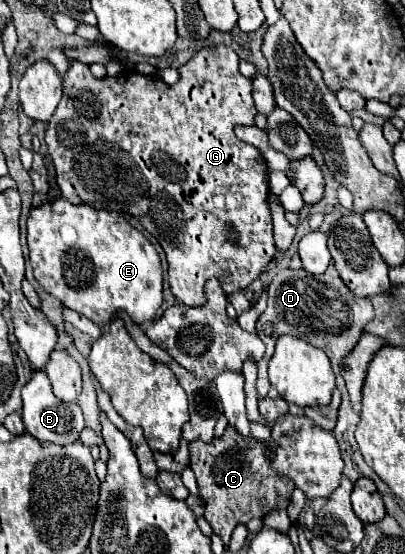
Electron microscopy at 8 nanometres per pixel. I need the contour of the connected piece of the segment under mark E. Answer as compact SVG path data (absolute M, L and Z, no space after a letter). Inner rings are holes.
M57 199L31 209L27 219L27 245L33 275L39 285L59 299L67 309L85 315L101 329L109 323L109 313L125 311L133 323L143 325L153 321L155 311L163 303L163 267L151 241L127 223L115 211L97 211L91 205L73 205L67 199Z

